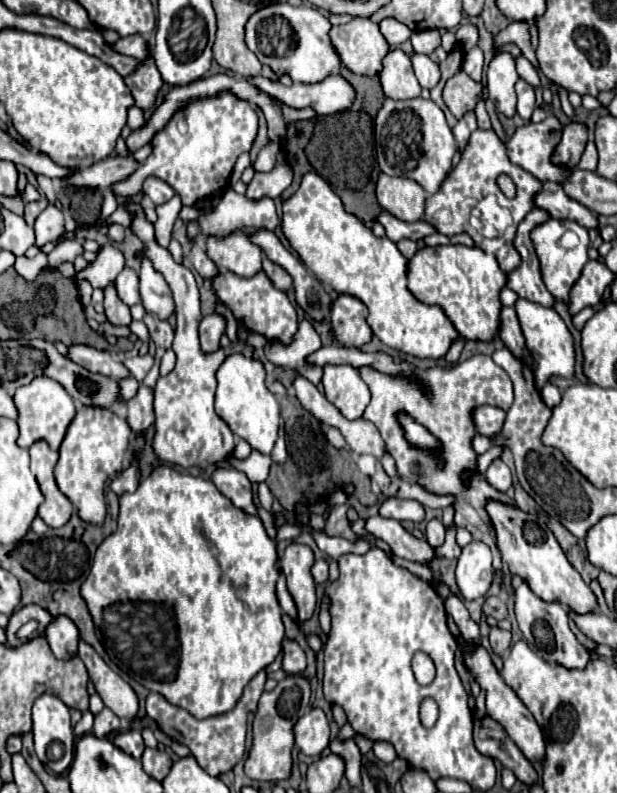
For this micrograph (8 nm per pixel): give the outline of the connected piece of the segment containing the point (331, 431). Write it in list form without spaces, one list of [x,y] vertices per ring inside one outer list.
[[[324,427],[325,437],[331,445],[337,449],[344,448],[346,446],[346,441],[343,435],[336,428]]]

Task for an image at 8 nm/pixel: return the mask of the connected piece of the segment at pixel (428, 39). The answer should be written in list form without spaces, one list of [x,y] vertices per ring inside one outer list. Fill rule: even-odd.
[[[439,30],[413,32],[411,44],[413,44],[415,52],[421,52],[421,54],[427,54],[429,56],[437,46],[441,46],[441,34],[439,34]]]

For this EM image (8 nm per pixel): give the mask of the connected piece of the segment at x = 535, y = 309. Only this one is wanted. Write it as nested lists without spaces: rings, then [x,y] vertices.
[[[523,298],[517,300],[515,310],[517,310],[519,322],[521,322],[525,340],[527,340],[527,348],[537,362],[535,386],[541,390],[549,382],[551,376],[573,378],[575,376],[575,344],[573,344],[573,336],[571,336],[567,324],[561,320],[561,316],[553,308],[539,306],[539,304],[523,300]]]

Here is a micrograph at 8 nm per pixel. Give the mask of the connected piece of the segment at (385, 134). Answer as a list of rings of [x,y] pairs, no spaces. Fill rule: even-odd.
[[[387,98],[375,118],[375,150],[381,172],[411,178],[421,184],[427,194],[435,194],[451,170],[457,146],[443,110],[433,100]]]

